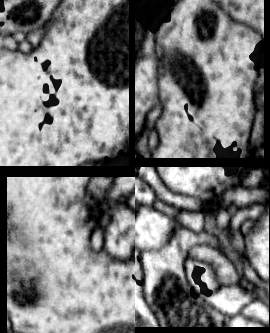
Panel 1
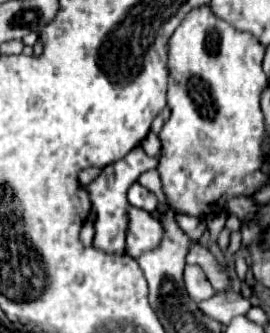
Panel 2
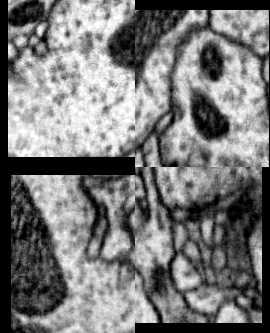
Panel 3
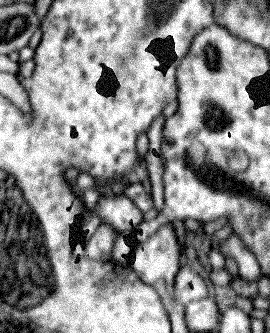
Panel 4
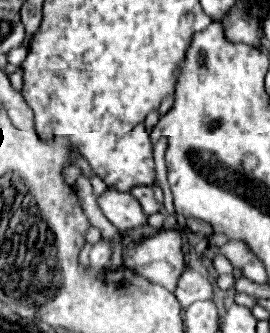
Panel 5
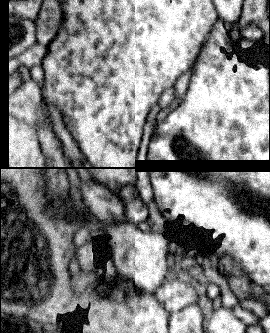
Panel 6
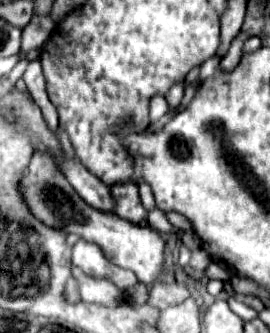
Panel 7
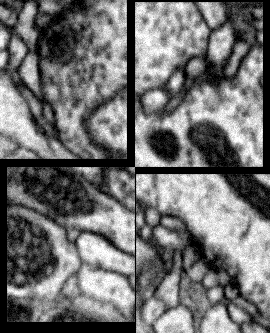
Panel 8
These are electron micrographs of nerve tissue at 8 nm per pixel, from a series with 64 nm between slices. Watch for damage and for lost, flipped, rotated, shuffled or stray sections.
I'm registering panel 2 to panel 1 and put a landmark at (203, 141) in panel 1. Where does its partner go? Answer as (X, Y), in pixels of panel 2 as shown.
(209, 150)

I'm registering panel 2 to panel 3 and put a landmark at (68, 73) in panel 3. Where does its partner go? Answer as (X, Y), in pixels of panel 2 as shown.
(61, 83)

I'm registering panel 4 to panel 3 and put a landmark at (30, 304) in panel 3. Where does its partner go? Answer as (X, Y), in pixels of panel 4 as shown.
(20, 296)

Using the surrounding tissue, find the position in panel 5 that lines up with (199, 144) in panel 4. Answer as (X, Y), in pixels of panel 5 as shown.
(208, 144)

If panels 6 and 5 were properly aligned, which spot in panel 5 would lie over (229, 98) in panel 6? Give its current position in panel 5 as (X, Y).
(221, 105)

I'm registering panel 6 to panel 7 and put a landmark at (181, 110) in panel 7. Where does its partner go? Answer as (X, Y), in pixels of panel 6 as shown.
(180, 103)

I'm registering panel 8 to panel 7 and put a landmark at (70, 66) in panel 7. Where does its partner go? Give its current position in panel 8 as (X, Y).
(62, 58)

